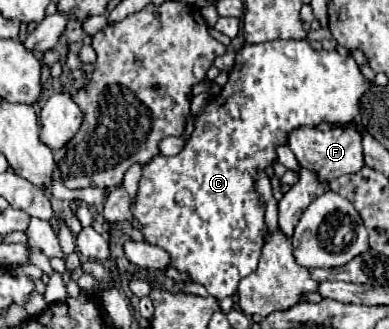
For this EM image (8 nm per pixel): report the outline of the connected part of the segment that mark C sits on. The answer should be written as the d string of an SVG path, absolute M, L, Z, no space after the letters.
M274 40L274 42L262 42L262 44L244 44L236 52L234 66L228 72L228 82L224 84L220 94L210 98L206 102L206 106L202 108L202 112L194 118L194 132L186 140L184 148L176 156L162 156L162 154L158 154L158 156L154 156L144 166L144 172L142 172L142 178L140 178L140 184L138 184L138 194L136 194L136 198L134 198L132 206L130 206L132 216L140 224L140 232L144 236L144 240L154 244L154 246L164 248L170 254L170 266L176 268L178 272L186 272L190 280L200 282L202 286L206 286L210 296L226 298L226 296L236 294L238 282L258 268L258 258L260 258L260 252L262 252L262 246L264 246L264 234L266 234L264 210L266 210L266 206L264 206L264 200L260 198L260 194L256 192L256 186L254 186L256 174L260 170L266 170L268 166L274 164L274 160L278 158L276 156L276 148L280 144L284 144L284 138L290 134L290 130L296 130L300 126L318 126L322 122L326 122L326 124L340 124L340 126L350 124L356 118L356 114L358 114L358 102L360 102L360 98L362 98L362 94L366 90L368 90L368 84L366 84L364 76L360 74L358 64L354 62L354 58L348 52L338 52L338 50L316 52L310 46L308 40Z

